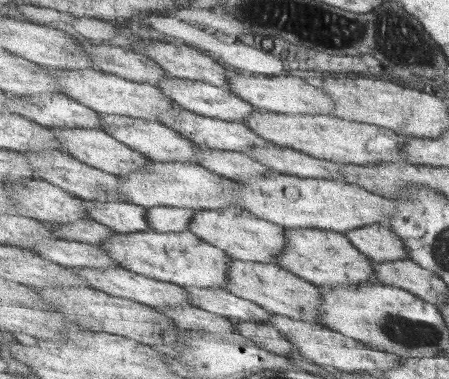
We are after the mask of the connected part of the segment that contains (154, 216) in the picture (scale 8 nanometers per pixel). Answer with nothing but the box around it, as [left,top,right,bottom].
[148,206,196,233]

